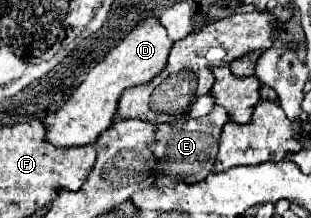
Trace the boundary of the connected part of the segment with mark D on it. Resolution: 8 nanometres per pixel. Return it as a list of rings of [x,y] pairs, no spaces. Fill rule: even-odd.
[[[147,17],[143,19],[123,43],[111,49],[103,61],[99,61],[85,77],[85,81],[77,87],[77,97],[69,97],[65,105],[55,113],[55,121],[47,131],[47,139],[55,147],[79,147],[93,143],[101,131],[105,131],[117,113],[117,99],[121,91],[137,85],[149,83],[167,63],[167,55],[171,51],[173,41],[169,39],[165,27],[161,27],[159,19]]]

